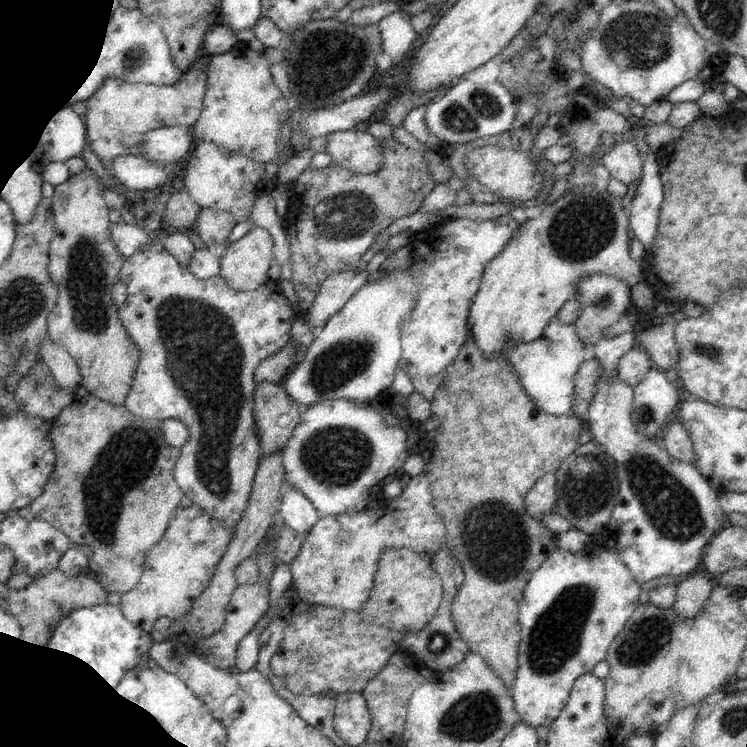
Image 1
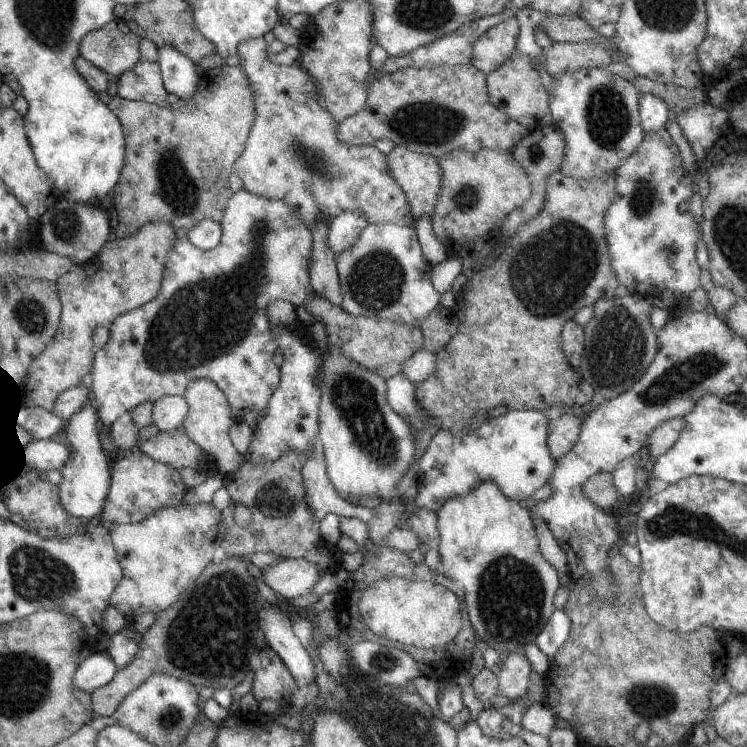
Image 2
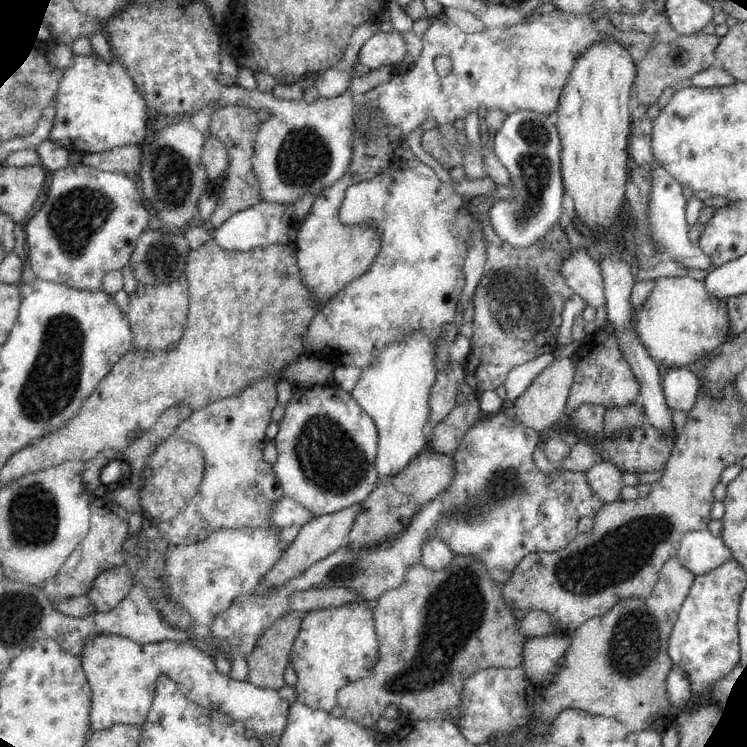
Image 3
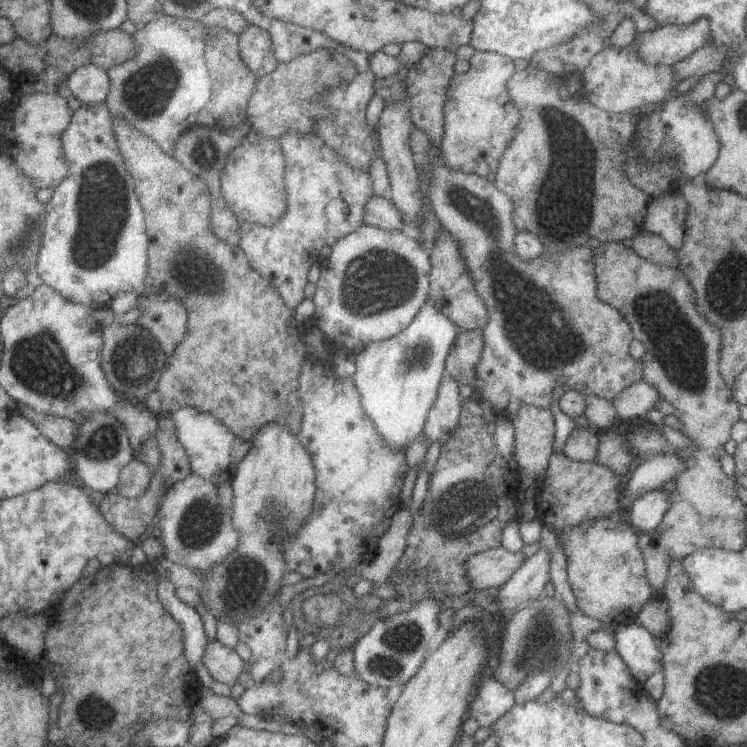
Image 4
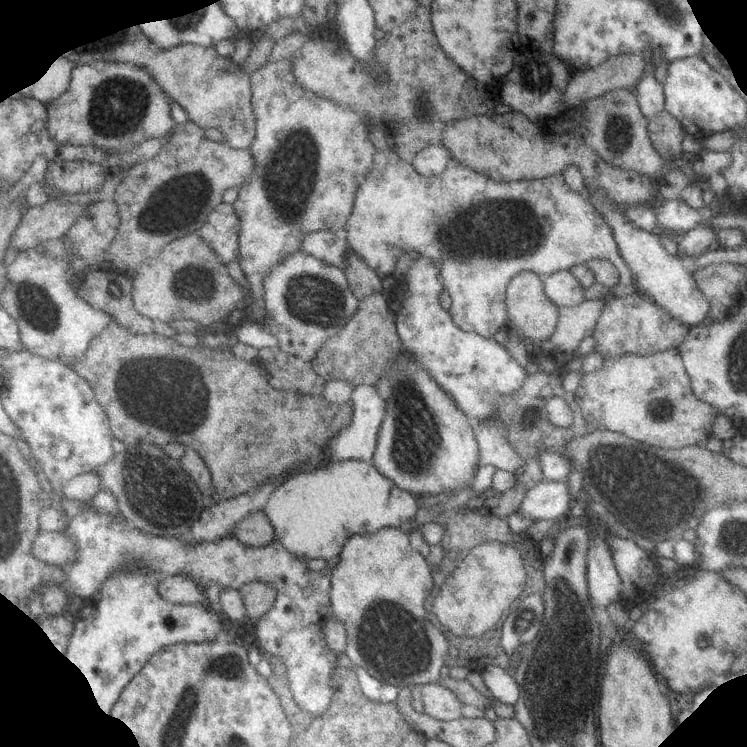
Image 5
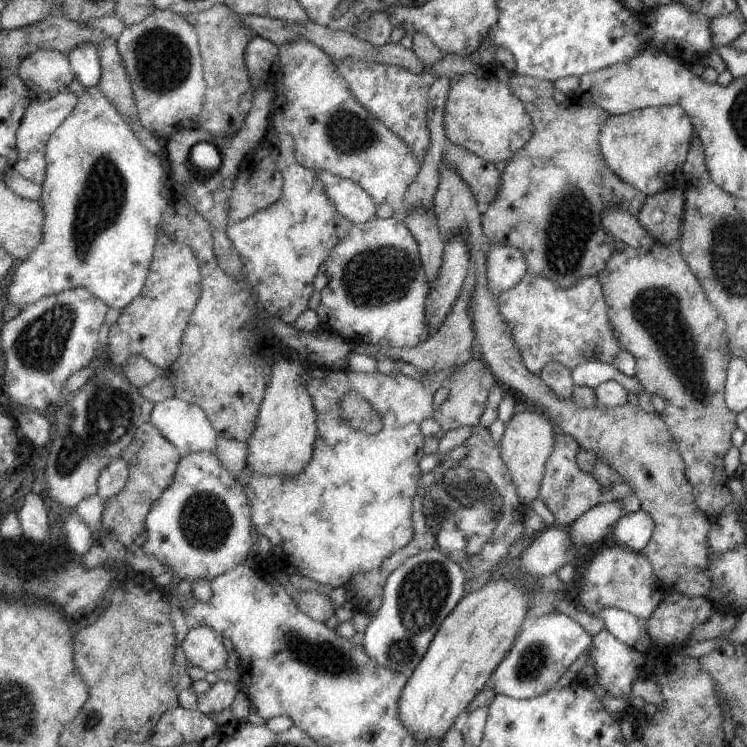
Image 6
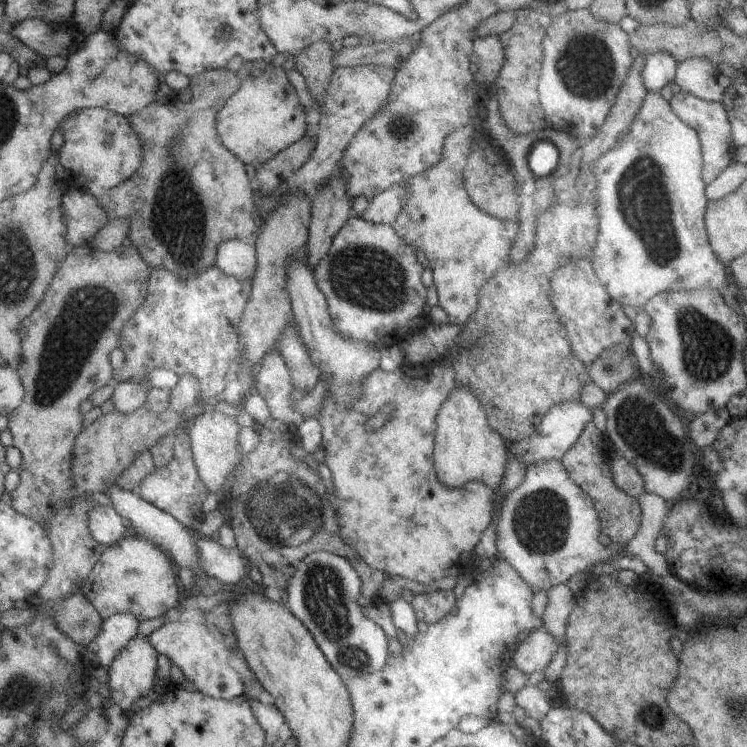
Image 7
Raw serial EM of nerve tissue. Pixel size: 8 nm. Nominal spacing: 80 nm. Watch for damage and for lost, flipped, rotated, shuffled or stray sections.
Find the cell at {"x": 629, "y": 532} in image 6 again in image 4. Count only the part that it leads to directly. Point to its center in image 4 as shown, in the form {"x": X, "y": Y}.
{"x": 645, "y": 513}

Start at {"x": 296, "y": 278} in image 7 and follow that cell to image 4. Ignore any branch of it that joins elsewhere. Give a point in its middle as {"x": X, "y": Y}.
{"x": 398, "y": 378}

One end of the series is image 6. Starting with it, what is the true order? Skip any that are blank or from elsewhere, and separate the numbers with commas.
6, 7, 3, 4, 1, 2, 5

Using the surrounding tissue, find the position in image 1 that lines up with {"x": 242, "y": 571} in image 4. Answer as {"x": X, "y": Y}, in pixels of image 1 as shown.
{"x": 573, "y": 245}

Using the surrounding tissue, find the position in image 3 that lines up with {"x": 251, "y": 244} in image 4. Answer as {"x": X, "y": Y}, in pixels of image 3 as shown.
{"x": 201, "y": 422}

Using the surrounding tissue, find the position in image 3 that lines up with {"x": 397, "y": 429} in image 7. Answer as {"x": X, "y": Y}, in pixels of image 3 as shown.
{"x": 380, "y": 313}

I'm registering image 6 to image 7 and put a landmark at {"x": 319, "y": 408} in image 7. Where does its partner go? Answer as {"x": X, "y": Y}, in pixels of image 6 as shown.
{"x": 427, "y": 408}

